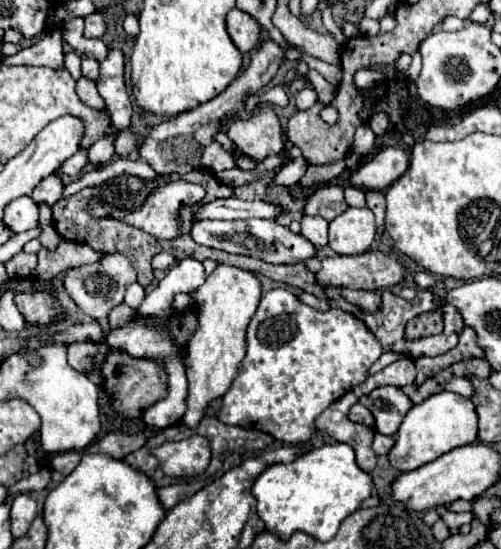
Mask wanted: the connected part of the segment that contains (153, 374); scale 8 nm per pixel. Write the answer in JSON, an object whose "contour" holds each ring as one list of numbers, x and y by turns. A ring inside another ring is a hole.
{"contour":[[111,350,101,372,105,378,105,388,113,394,113,408,123,412,127,418,141,416,145,408,165,396,165,372,157,360,135,360,125,352]]}

